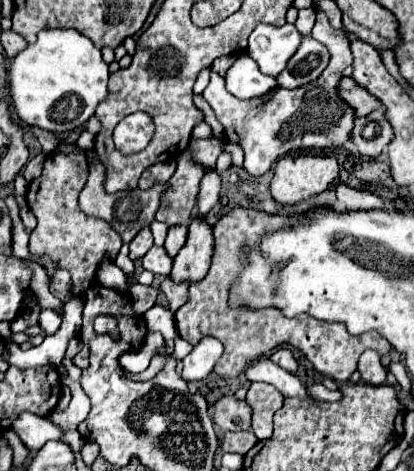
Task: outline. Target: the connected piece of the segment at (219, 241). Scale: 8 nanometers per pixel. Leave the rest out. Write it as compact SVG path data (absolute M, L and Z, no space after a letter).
M234 208L232 212L228 212L226 216L222 216L216 222L216 226L214 226L212 266L210 266L210 270L208 270L204 280L200 280L200 282L190 286L190 300L174 316L178 336L184 338L190 344L198 344L204 336L210 336L210 334L214 338L218 338L224 344L224 354L222 354L222 358L214 366L214 372L218 376L238 376L248 366L248 362L256 360L262 354L268 354L270 350L274 350L280 344L290 344L290 346L294 346L298 350L302 350L302 354L312 362L312 366L320 374L324 374L324 376L328 376L328 378L332 378L336 382L348 382L348 378L356 370L356 362L358 362L358 358L360 358L360 354L364 350L372 348L372 350L376 350L380 354L388 354L390 352L390 342L386 342L378 332L366 332L366 334L360 334L360 336L350 336L344 324L328 324L328 322L316 320L316 318L312 318L308 314L302 314L302 316L296 316L296 318L286 318L276 308L264 308L264 310L232 310L232 308L228 308L228 286L234 280L234 276L242 270L242 266L244 266L242 264L244 262L242 248L246 248L246 242L254 244L254 242L258 242L262 238L262 234L278 230L278 228L290 224L290 222L292 222L290 218L268 216L264 212L256 212L256 210L248 210L248 208Z

